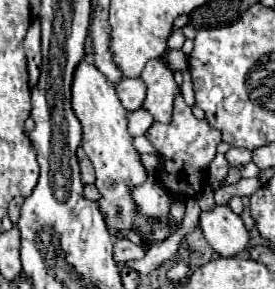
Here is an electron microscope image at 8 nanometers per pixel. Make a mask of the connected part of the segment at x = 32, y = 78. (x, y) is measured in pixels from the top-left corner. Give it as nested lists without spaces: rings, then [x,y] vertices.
[[[35,17],[27,37],[25,37],[25,53],[27,53],[27,67],[29,67],[29,85],[35,87],[39,79],[39,69],[41,69],[41,27],[39,19]]]

